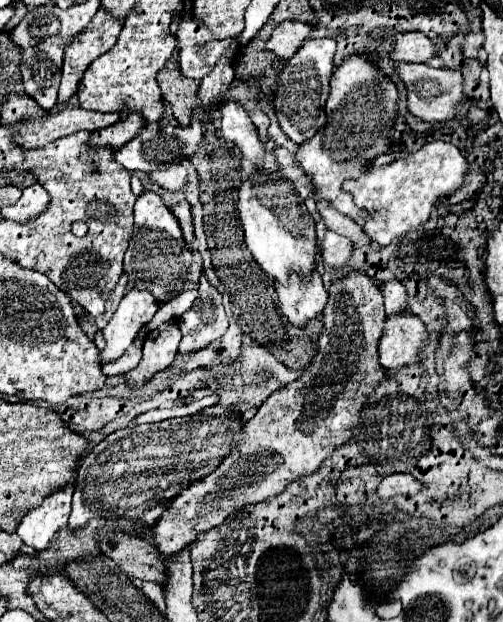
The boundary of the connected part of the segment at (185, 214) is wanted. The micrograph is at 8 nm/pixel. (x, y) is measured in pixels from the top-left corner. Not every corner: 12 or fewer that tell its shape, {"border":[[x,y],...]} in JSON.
{"border":[[187,199],[171,207],[185,241],[195,241],[191,205]]}

